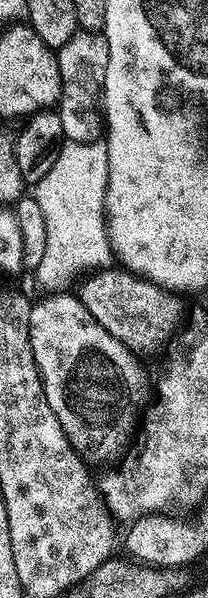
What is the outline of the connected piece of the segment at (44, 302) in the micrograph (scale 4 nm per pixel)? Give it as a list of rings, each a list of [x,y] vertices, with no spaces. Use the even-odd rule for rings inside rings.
[[[49,293],[32,304],[29,308],[29,336],[31,337],[31,353],[38,359],[49,359],[49,355],[77,355],[81,347],[89,347],[89,343],[105,343],[105,351],[109,355],[121,355],[125,359],[125,347],[87,309],[80,298],[73,293]]]

